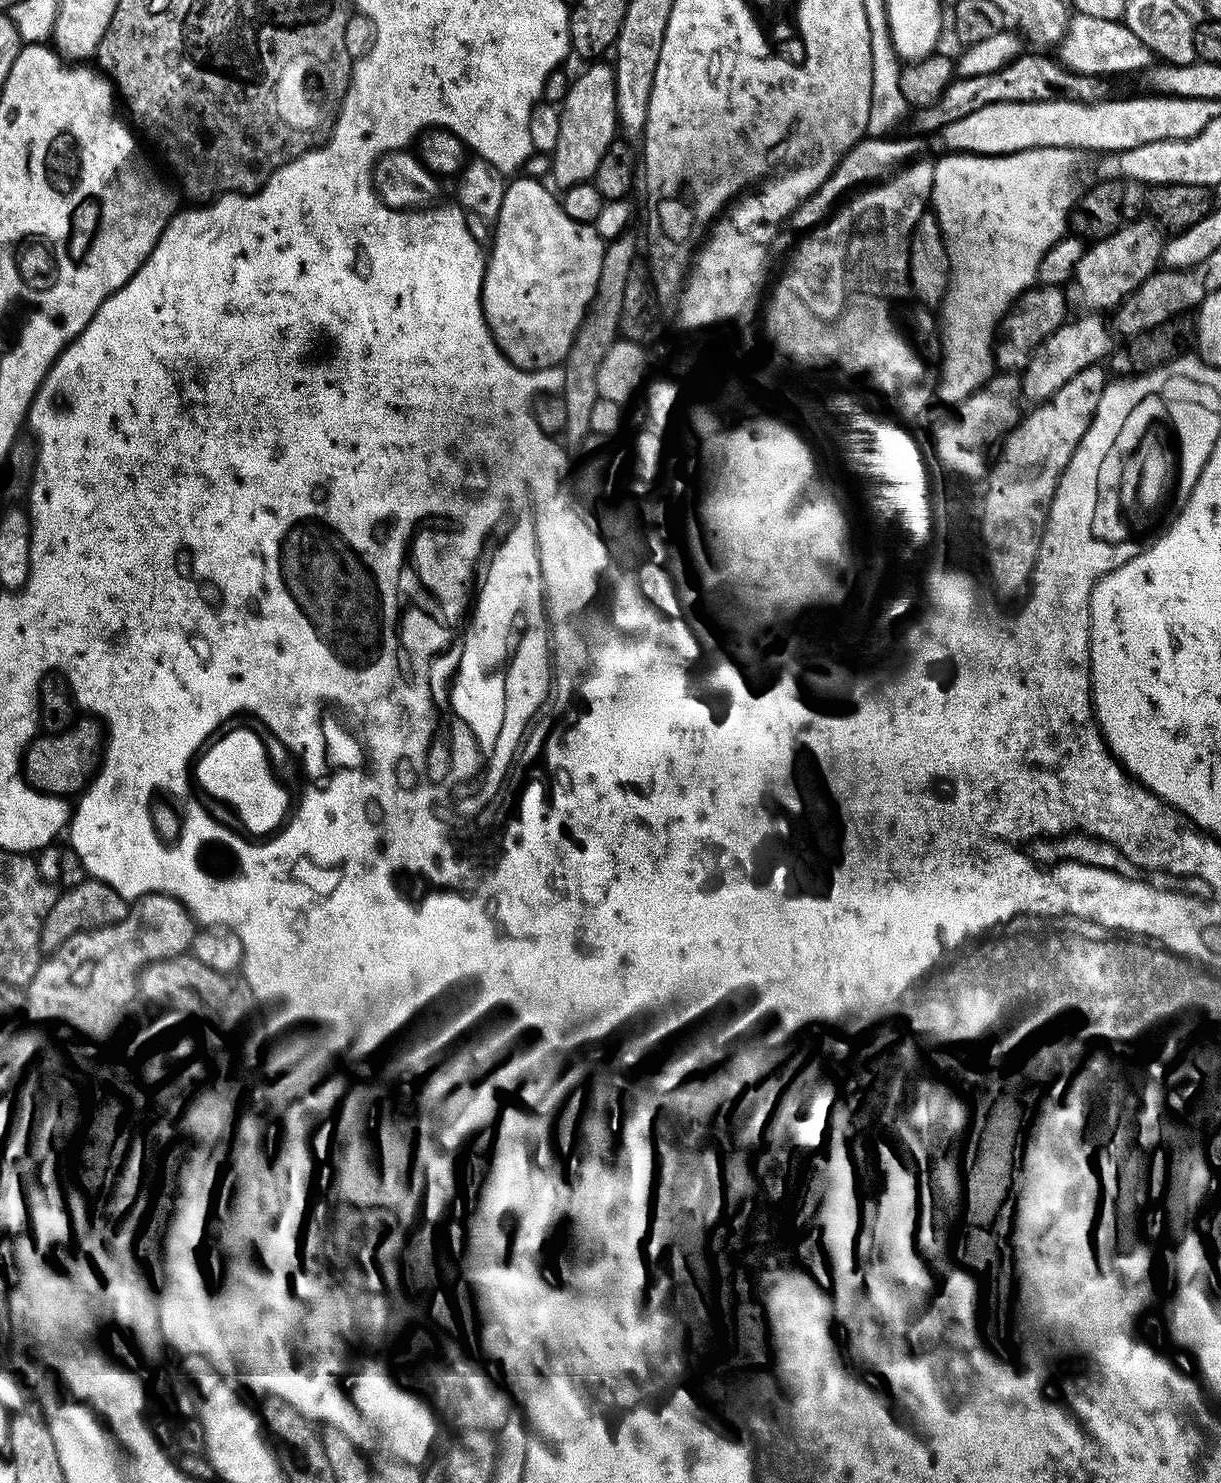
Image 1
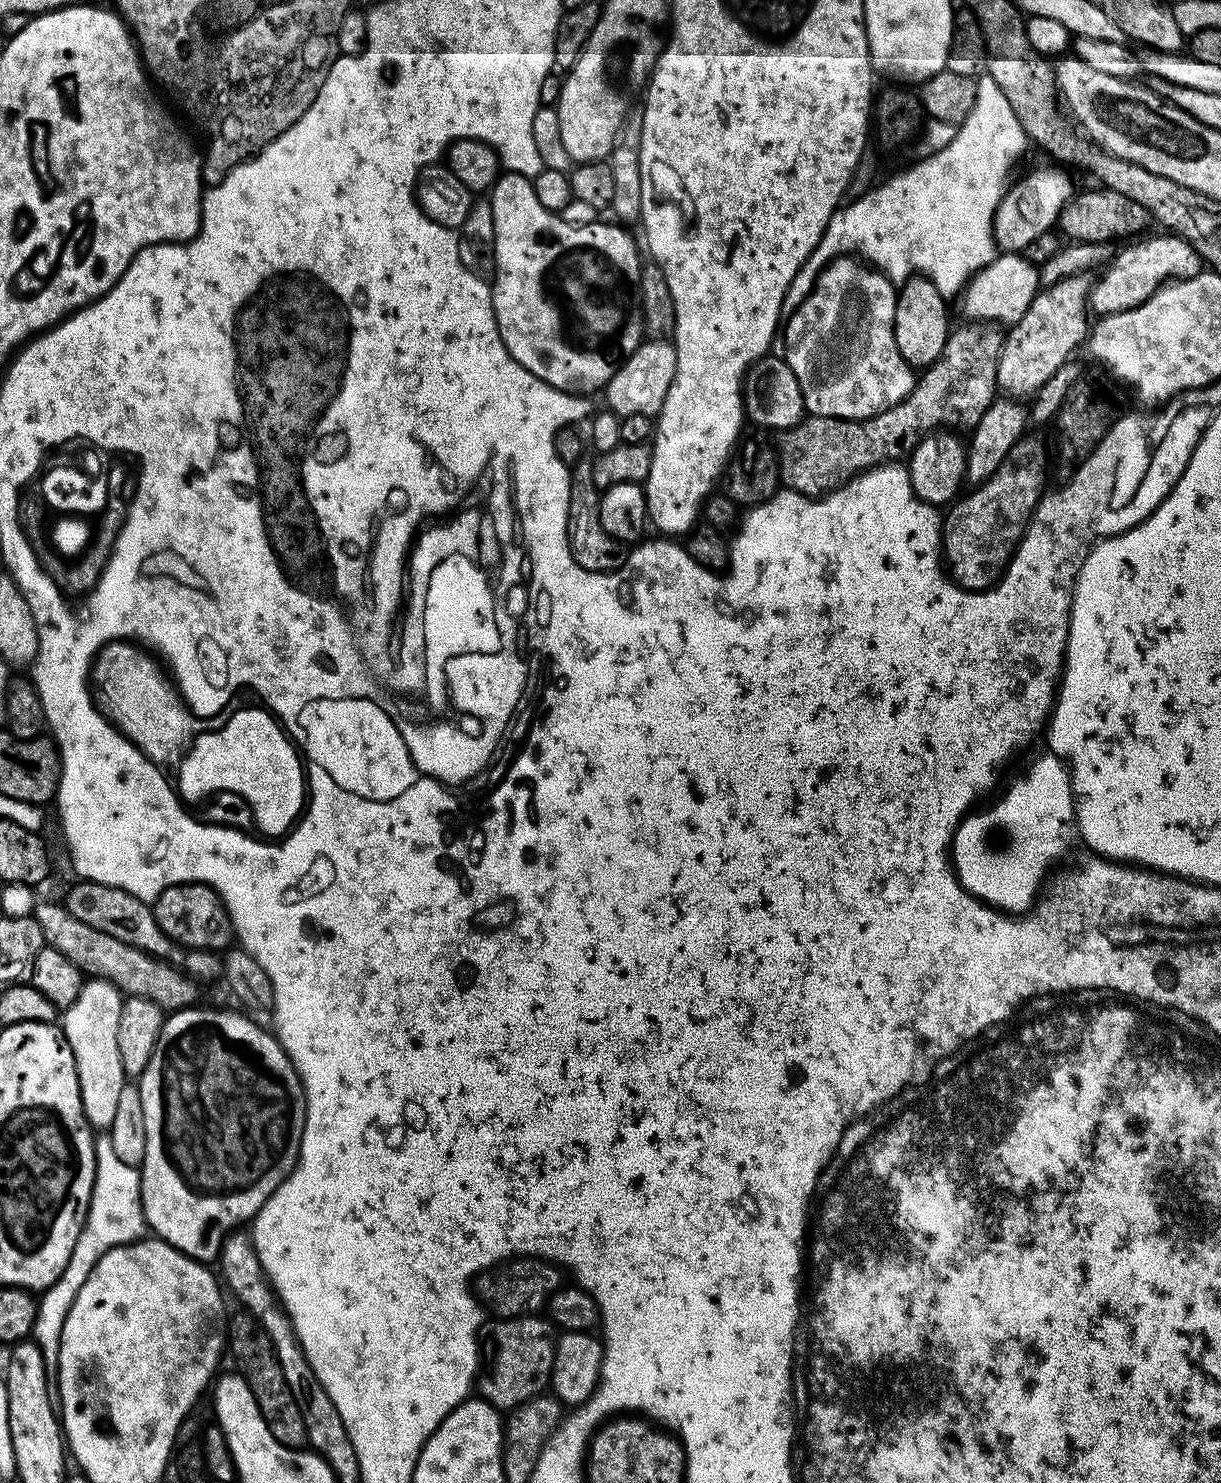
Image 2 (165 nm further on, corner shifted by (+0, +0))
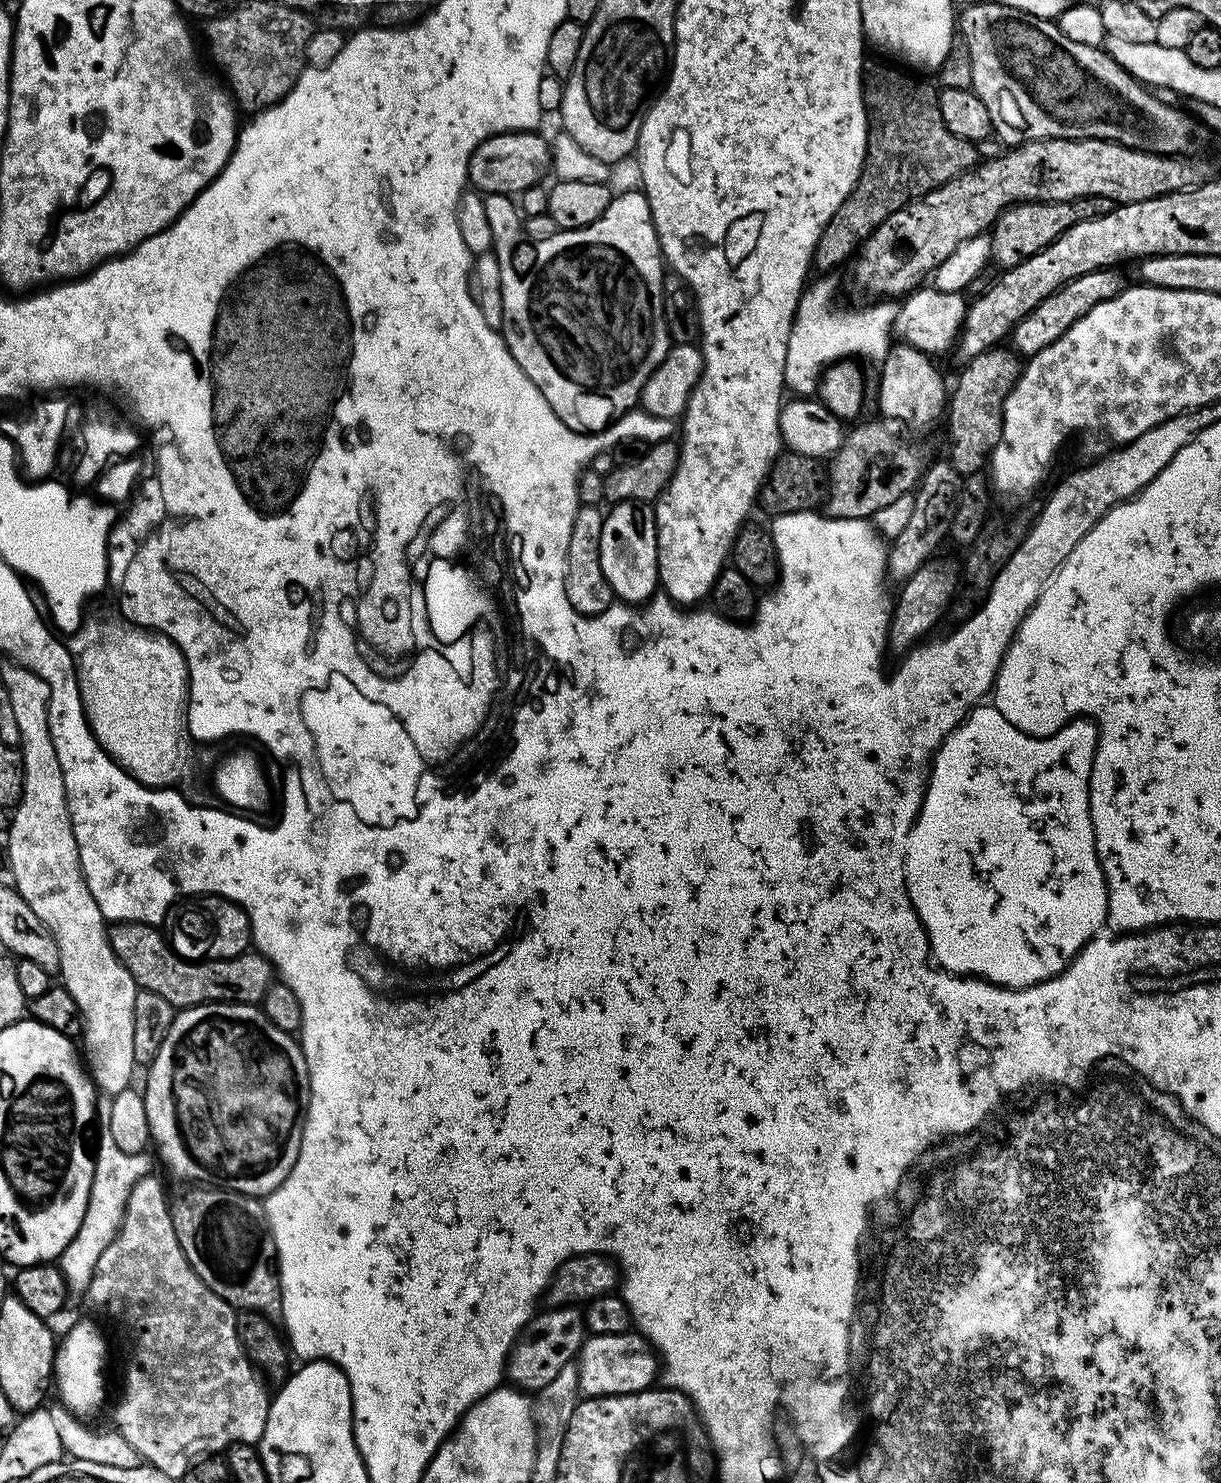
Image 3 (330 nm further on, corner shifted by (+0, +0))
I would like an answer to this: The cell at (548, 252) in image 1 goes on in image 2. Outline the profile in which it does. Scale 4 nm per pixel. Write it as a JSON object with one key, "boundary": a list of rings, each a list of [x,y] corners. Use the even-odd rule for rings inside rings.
{"boundary":[[[515,170],[505,171],[497,179],[490,189],[490,199],[492,213],[494,214],[494,238],[492,239],[496,257],[494,272],[495,275],[500,275],[496,281],[493,279],[490,284],[492,289],[492,309],[496,315],[496,325],[506,350],[523,368],[530,370],[530,374],[534,374],[542,382],[546,382],[563,392],[589,394],[588,392],[596,392],[599,388],[600,391],[607,389],[610,378],[614,378],[617,368],[620,367],[623,361],[627,360],[630,354],[634,354],[634,350],[640,348],[646,336],[644,313],[640,311],[638,303],[638,285],[642,259],[640,260],[640,252],[636,249],[631,234],[628,233],[631,231],[616,222],[611,222],[612,224],[602,224],[602,222],[573,224],[564,220],[560,214],[547,209],[546,206],[542,206],[538,200],[538,194],[535,193],[533,181],[527,175]]]}

